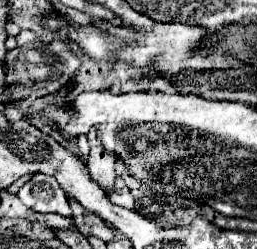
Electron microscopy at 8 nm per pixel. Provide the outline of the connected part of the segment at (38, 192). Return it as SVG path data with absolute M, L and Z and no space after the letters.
M42 173L34 175L28 183L20 187L18 197L26 207L38 213L58 213L62 217L70 217L68 197L54 177Z

